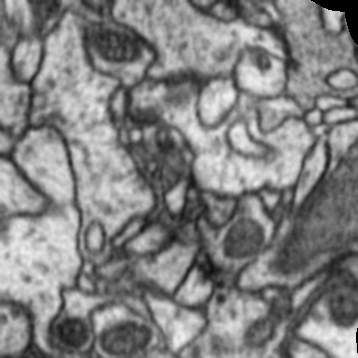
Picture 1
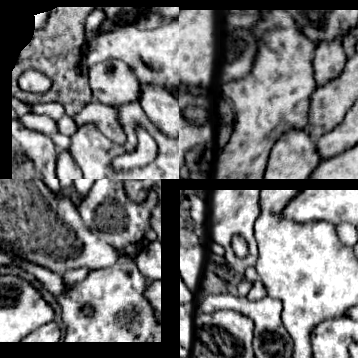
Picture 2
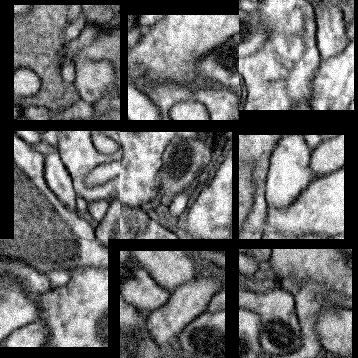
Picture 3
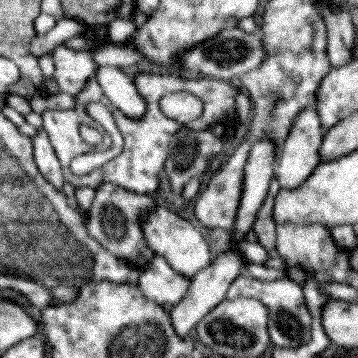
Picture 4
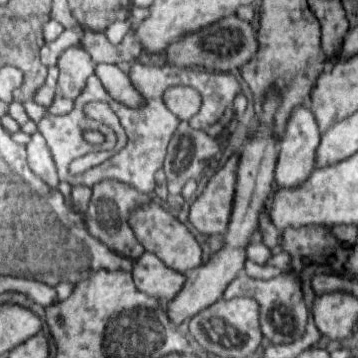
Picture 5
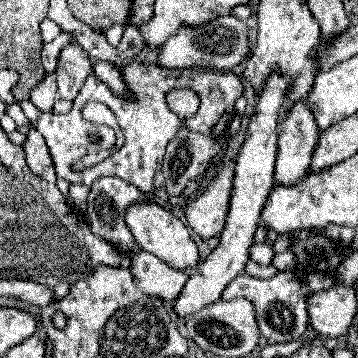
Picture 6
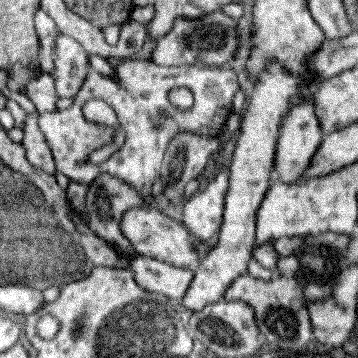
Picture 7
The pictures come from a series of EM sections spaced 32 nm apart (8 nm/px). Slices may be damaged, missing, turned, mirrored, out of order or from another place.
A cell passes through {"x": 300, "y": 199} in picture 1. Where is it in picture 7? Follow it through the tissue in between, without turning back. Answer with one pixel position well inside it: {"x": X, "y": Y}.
{"x": 38, "y": 152}

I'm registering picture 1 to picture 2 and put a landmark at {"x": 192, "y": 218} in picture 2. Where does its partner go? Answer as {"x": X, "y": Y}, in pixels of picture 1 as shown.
{"x": 182, "y": 208}

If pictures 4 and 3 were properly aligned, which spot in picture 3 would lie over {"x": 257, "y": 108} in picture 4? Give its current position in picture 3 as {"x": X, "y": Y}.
{"x": 249, "y": 96}

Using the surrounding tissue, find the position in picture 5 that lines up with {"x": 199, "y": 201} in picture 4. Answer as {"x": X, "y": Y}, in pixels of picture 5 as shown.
{"x": 195, "y": 203}

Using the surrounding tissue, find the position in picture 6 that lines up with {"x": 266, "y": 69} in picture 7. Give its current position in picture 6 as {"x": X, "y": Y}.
{"x": 267, "y": 67}

